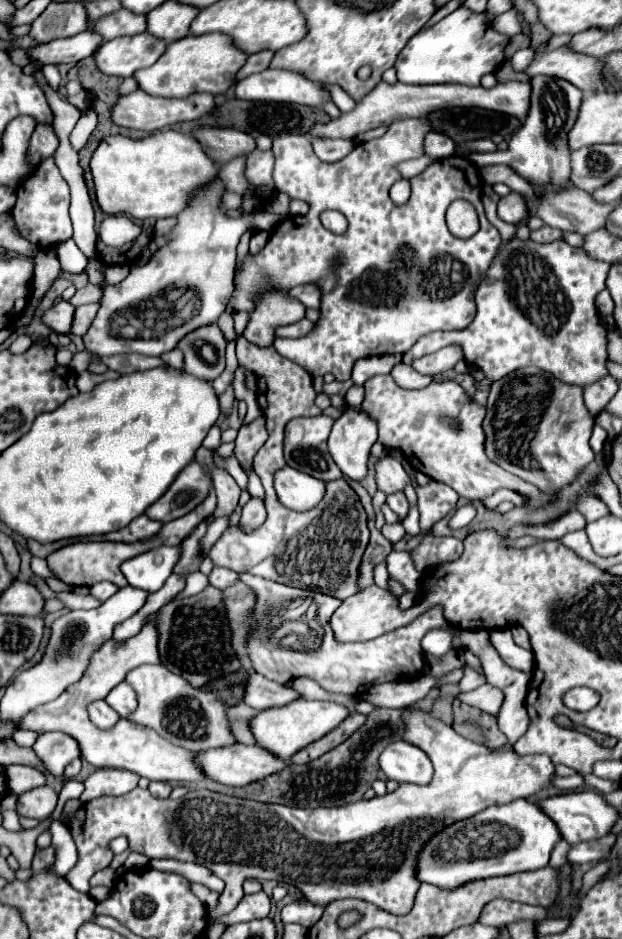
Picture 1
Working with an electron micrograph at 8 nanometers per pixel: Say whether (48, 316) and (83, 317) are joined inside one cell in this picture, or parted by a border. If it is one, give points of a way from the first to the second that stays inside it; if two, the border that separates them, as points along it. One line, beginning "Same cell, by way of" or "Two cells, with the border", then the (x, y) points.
Two cells, with the border (69, 335), (69, 329), (71, 328), (76, 308)

